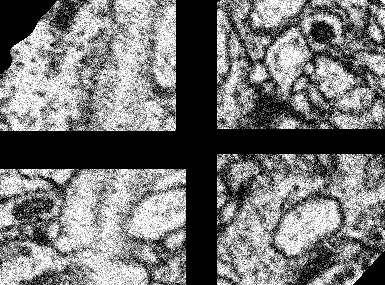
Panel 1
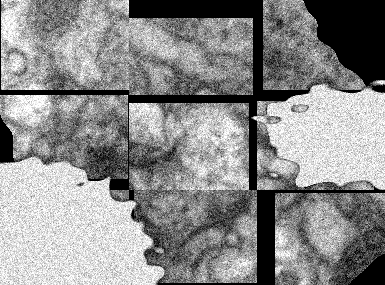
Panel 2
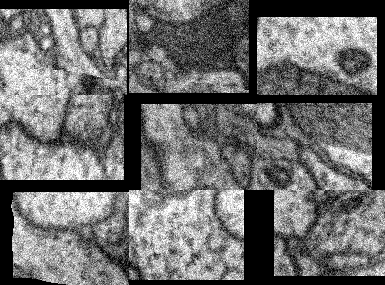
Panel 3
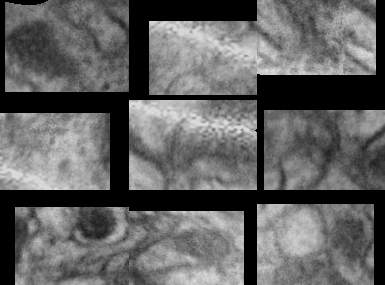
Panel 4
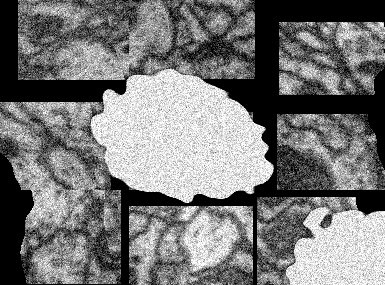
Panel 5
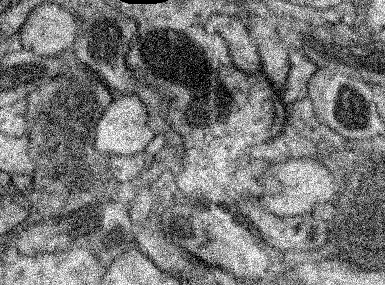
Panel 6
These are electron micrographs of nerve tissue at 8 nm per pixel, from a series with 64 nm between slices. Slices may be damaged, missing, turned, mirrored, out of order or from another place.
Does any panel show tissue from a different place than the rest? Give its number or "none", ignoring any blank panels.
3

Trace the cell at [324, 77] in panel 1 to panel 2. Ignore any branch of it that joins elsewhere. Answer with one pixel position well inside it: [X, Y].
[232, 265]

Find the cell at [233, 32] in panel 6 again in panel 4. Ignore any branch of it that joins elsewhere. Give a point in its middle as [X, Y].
[86, 14]

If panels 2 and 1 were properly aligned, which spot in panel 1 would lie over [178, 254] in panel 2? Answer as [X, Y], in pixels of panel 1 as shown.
[330, 162]

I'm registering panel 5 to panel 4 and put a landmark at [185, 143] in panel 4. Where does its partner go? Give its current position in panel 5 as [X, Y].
[126, 33]

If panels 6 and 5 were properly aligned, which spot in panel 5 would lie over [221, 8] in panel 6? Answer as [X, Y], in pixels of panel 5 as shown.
[348, 131]

